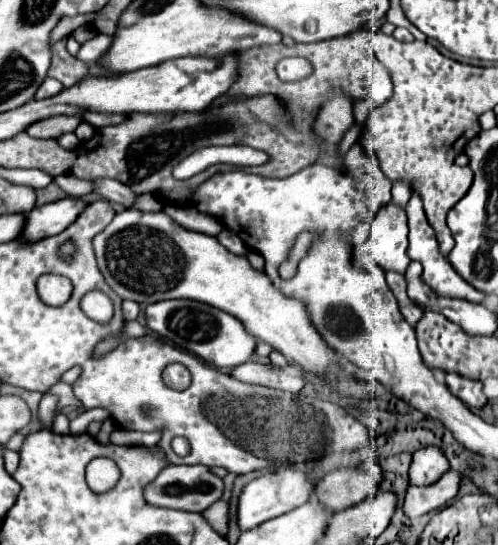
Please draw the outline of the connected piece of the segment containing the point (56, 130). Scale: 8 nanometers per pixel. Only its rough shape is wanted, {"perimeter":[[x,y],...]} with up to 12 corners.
{"perimeter":[[50,117],[28,127],[36,139],[58,139],[74,133],[82,119]]}

